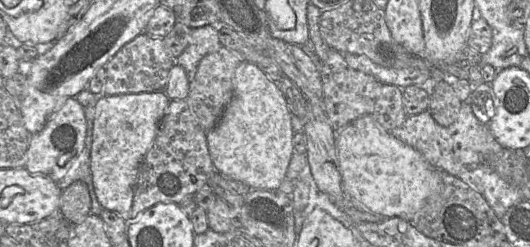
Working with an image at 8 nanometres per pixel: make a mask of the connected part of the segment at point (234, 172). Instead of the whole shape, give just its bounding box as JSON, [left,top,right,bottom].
[207,61,294,191]

